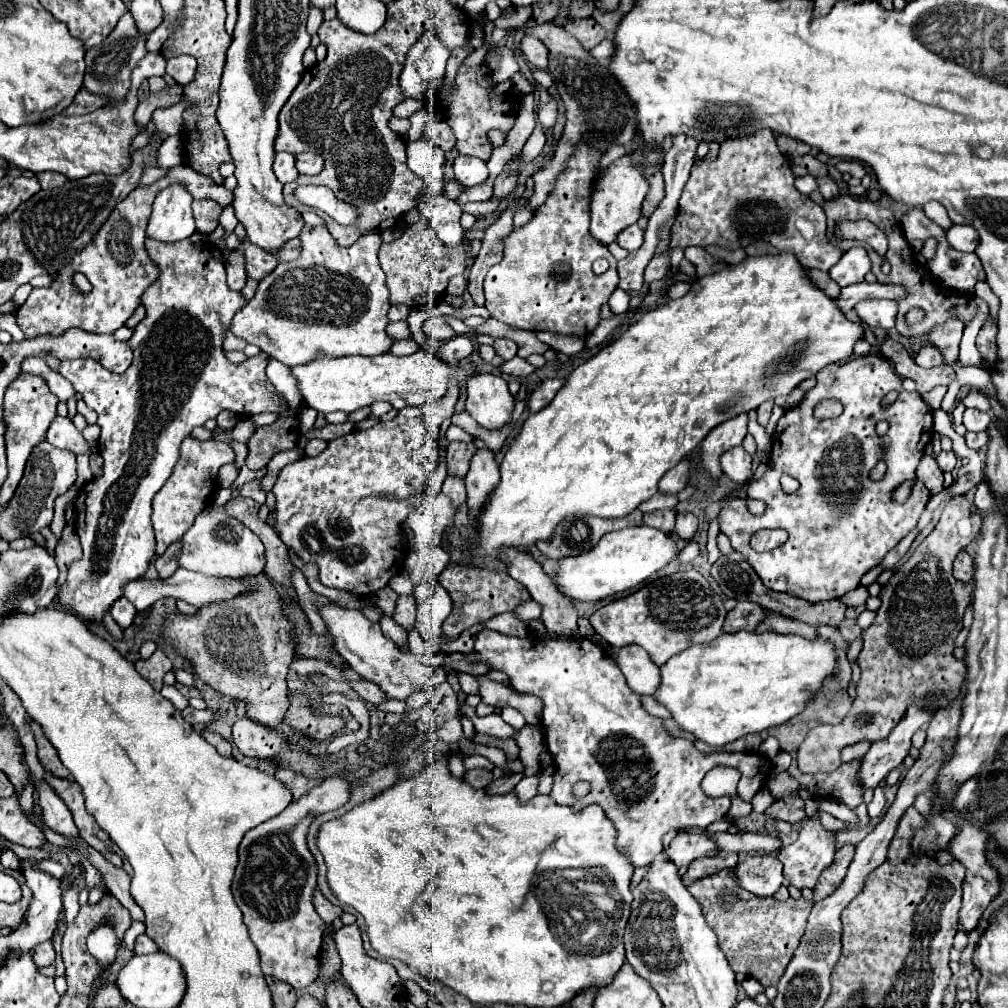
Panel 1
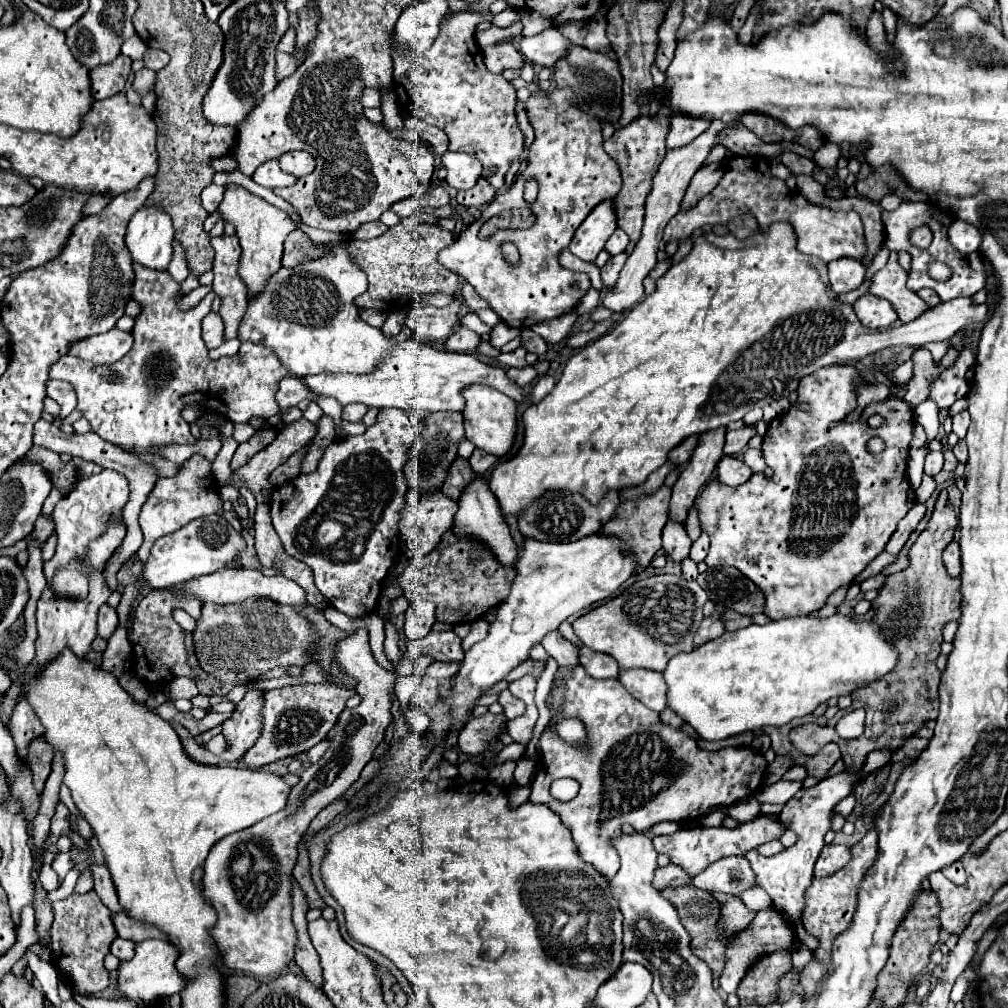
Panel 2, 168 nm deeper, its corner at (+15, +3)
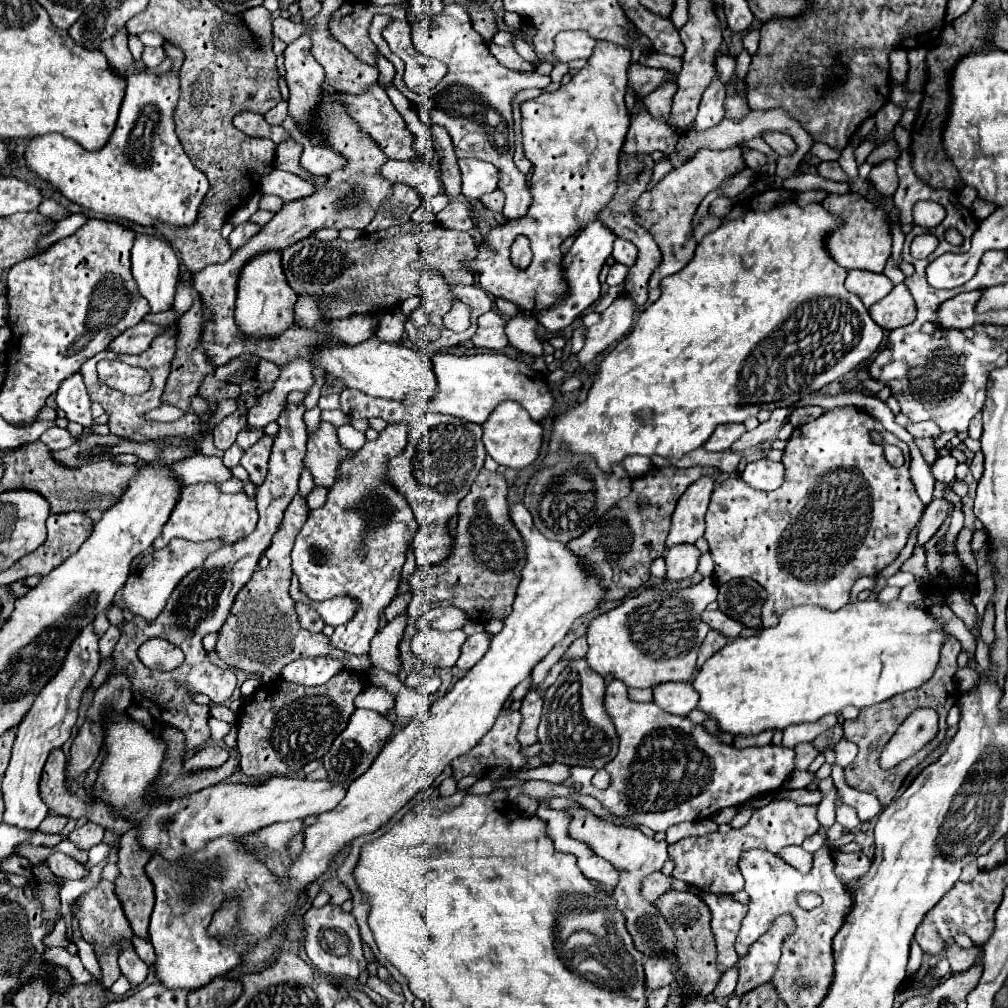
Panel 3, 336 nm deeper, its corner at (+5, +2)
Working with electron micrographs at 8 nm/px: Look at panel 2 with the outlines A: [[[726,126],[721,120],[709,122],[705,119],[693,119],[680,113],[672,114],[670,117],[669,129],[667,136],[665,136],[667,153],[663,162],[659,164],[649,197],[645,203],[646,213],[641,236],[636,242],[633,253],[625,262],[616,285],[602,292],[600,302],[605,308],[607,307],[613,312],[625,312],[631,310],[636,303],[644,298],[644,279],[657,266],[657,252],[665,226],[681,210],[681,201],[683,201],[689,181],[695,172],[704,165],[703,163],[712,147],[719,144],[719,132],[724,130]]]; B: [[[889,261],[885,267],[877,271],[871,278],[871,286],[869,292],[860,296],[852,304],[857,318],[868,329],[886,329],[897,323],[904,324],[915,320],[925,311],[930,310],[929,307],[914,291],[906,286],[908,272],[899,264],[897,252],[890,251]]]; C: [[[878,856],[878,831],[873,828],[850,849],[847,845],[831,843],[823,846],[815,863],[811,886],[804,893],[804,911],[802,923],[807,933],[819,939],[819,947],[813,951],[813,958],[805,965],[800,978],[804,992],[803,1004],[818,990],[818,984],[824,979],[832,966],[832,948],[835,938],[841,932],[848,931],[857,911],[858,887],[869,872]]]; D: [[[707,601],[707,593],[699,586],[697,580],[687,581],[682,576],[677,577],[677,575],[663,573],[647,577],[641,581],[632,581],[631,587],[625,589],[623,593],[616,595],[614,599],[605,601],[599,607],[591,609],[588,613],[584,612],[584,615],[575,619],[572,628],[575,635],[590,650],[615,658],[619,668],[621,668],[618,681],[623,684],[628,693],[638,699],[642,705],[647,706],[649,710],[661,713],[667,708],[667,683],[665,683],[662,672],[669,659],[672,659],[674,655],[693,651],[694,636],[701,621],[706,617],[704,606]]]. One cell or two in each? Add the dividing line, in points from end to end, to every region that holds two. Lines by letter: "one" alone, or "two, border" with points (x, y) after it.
A: two, border (710, 122), (709, 126), (692, 141), (667, 150)
B: two, border (868, 293), (870, 292), (884, 298), (895, 311), (898, 322)
C: two, border (850, 849), (850, 859), (845, 866), (827, 876), (814, 878)
D: two, border (621, 669), (641, 667), (661, 672)

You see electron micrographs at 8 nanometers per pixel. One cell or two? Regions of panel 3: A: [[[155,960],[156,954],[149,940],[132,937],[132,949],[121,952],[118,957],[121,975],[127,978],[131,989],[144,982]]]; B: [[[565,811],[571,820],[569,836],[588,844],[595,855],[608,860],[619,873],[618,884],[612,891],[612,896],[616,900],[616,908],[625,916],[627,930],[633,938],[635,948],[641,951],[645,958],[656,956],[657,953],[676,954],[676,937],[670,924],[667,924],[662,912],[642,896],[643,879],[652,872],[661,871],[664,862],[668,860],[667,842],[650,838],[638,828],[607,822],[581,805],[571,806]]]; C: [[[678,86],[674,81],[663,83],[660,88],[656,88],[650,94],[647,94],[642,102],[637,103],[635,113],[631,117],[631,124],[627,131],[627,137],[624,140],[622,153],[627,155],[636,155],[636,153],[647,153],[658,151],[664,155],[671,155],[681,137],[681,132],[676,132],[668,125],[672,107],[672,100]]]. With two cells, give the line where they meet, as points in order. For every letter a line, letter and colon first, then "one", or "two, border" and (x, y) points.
A: two, border (131, 949), (140, 959), (151, 968)
B: one
C: two, border (641, 102), (650, 113), (654, 116), (659, 116), (667, 123)

